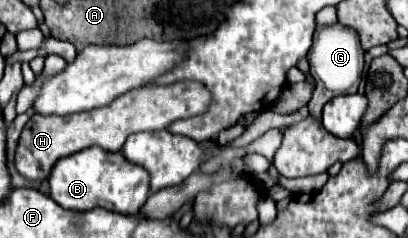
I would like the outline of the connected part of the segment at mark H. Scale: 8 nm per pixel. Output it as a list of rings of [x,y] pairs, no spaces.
[[[176,82],[130,90],[118,96],[112,104],[86,112],[76,112],[68,116],[34,114],[30,122],[24,126],[22,136],[18,140],[16,168],[28,180],[46,180],[54,162],[62,156],[80,152],[90,146],[100,146],[108,152],[120,152],[130,134],[164,130],[176,120],[206,114],[210,102],[212,102],[210,90],[200,82]]]

